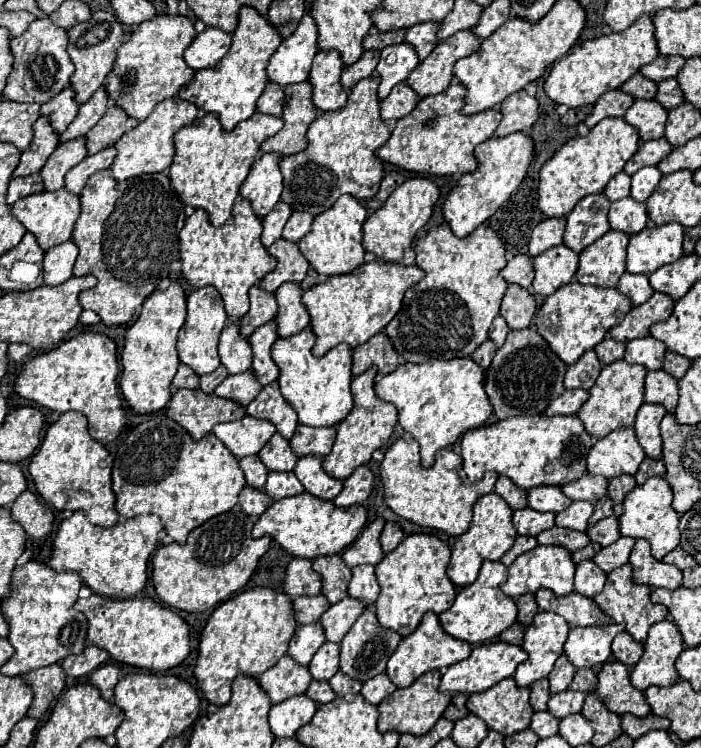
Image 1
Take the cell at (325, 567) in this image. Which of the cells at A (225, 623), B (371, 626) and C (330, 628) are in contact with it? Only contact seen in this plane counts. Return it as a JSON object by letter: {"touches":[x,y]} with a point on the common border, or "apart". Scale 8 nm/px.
{"A":"apart","B":"apart","C":{"touches":[339,600]}}

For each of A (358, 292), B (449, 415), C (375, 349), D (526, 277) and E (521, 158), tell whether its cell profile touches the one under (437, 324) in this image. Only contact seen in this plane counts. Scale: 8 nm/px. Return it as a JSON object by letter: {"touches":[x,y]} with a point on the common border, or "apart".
{"A":{"touches":[404,293]},"B":{"touches":[438,358]},"C":{"touches":[390,342]},"D":{"touches":[501,274]},"E":{"touches":[466,235]}}

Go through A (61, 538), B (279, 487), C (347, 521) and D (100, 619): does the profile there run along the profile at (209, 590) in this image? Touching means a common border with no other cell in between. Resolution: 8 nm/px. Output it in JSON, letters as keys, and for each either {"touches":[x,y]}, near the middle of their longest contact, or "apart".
{"A":{"touches":[152,555]},"B":"apart","C":{"touches":[258,537]},"D":{"touches":[166,606]}}

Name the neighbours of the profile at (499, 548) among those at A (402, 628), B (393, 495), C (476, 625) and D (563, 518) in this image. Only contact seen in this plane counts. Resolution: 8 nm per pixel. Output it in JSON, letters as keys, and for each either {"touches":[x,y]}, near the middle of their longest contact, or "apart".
{"A":{"touches":[447,574]},"B":{"touches":[472,511]},"C":{"touches":[479,572]},"D":"apart"}

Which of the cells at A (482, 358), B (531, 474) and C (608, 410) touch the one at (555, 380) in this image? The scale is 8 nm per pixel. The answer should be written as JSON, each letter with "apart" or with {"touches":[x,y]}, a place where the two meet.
{"A":{"touches":[492,358]},"B":{"touches":[521,415]},"C":"apart"}

